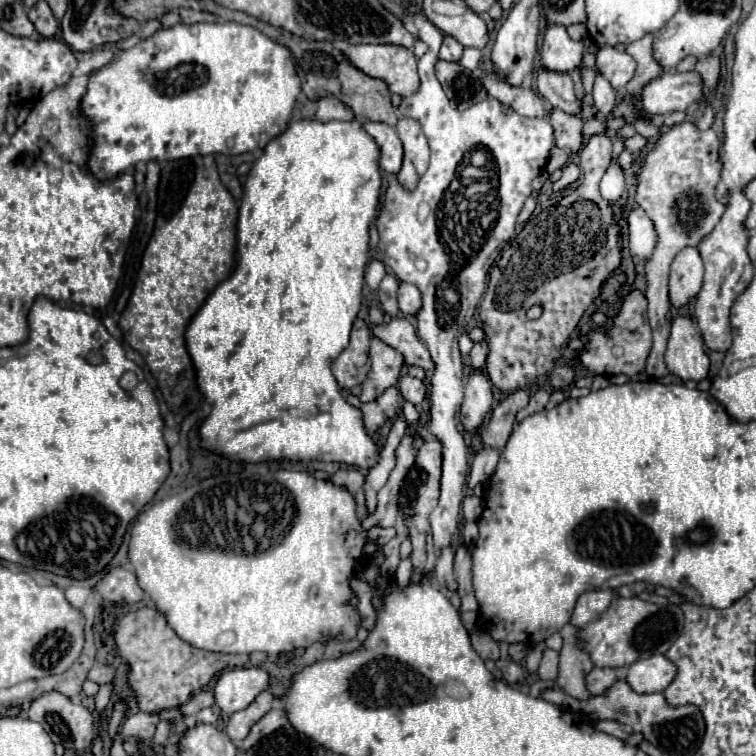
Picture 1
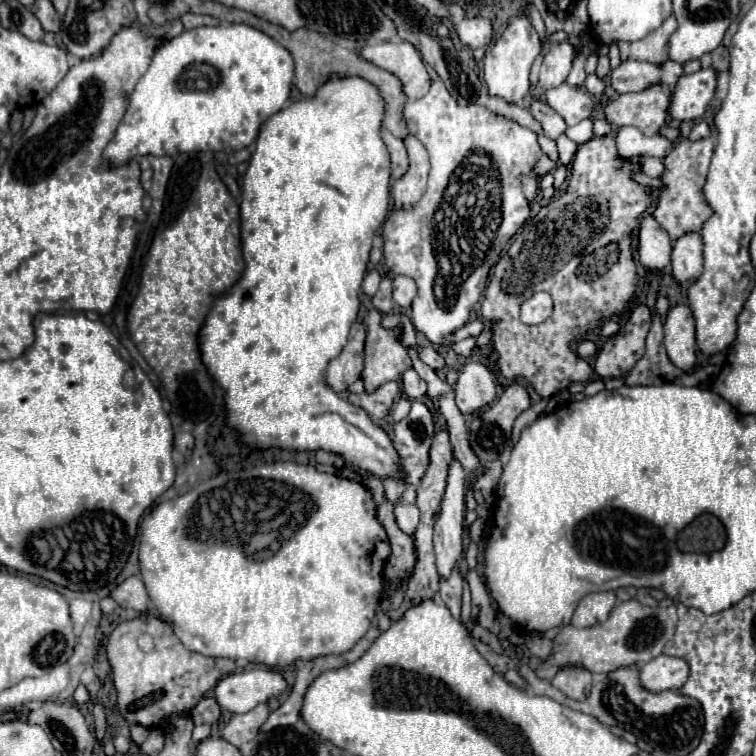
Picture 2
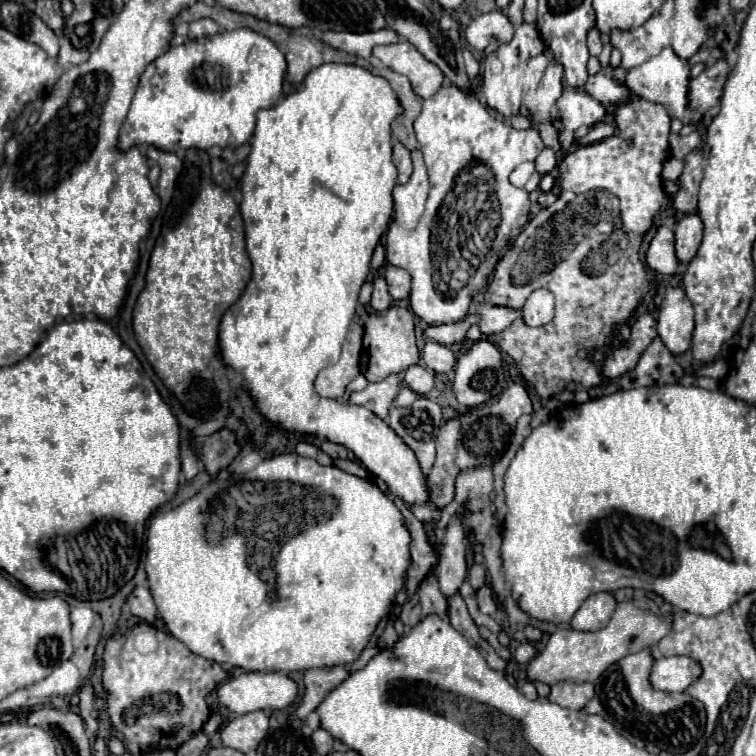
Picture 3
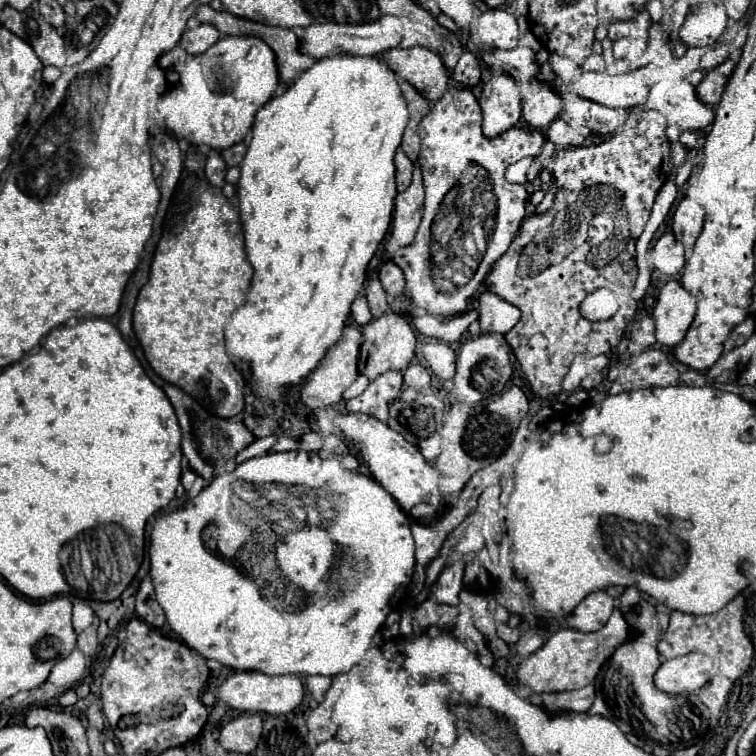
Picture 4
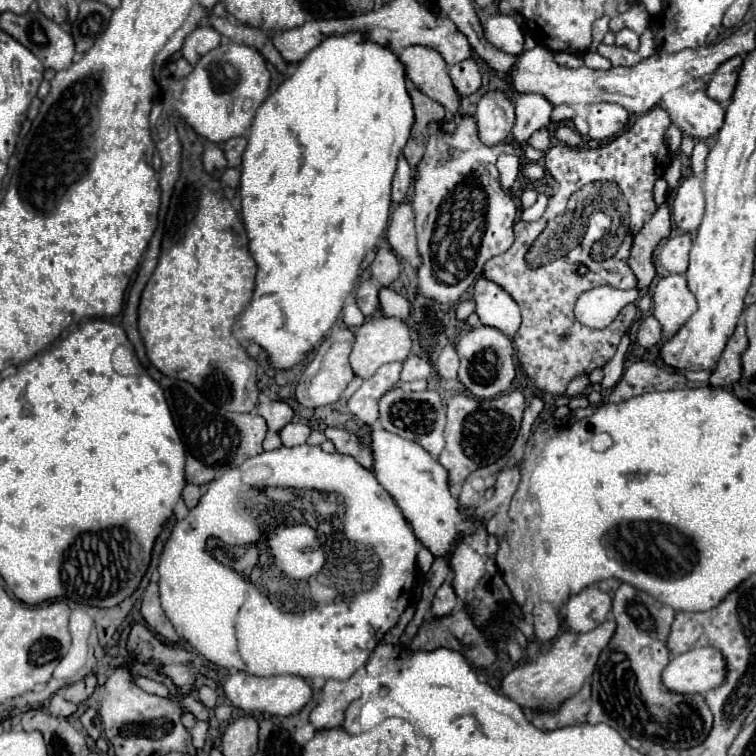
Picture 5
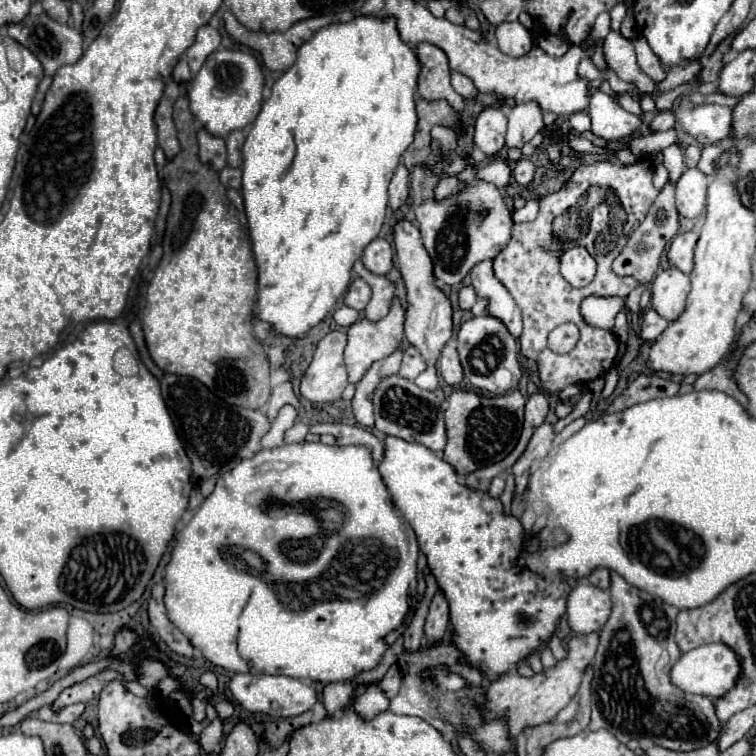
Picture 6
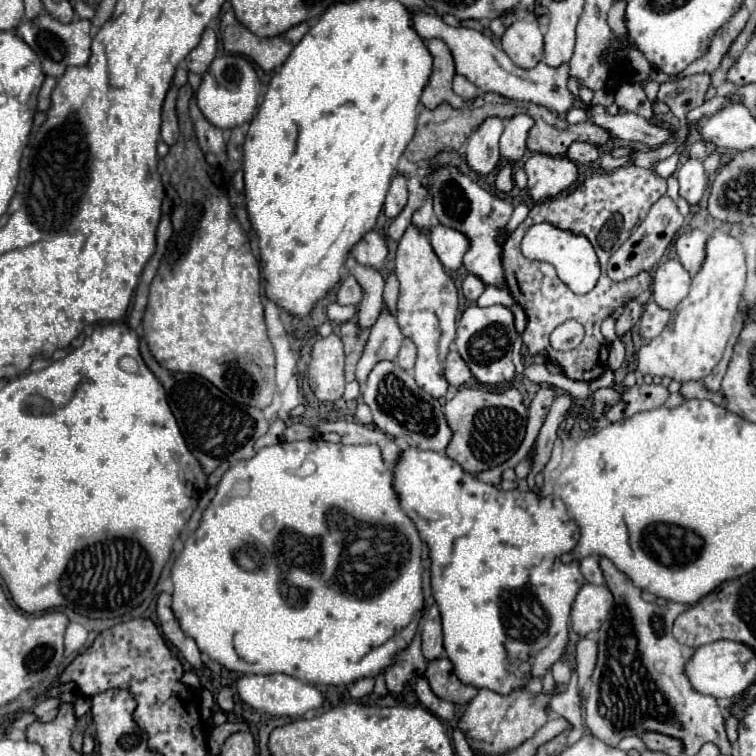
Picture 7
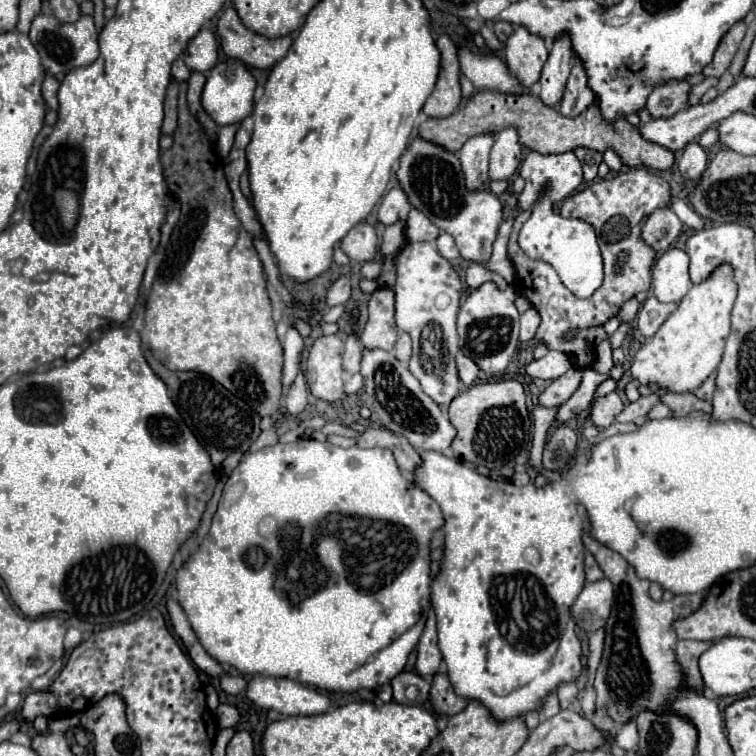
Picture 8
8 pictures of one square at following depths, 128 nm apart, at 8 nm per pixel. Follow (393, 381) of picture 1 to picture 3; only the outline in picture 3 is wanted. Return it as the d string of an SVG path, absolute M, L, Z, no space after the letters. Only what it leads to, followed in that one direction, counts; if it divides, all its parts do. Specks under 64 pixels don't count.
M392 306L386 310L386 314L370 314L360 358L360 372L366 376L368 382L378 382L384 380L388 374L398 374L408 366L418 364L418 360L420 356L414 336L414 318L406 308Z

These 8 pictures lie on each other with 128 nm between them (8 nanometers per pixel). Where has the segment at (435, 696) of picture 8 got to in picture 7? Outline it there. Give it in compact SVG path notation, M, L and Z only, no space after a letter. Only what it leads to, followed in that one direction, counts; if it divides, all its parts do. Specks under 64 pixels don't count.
M440 658L440 660L432 660L426 668L426 678L430 682L430 688L432 692L442 698L442 700L448 700L456 706L464 706L468 704L476 694L478 690L472 688L472 686L466 686L462 684L456 674L452 672L452 662L446 660L446 658Z

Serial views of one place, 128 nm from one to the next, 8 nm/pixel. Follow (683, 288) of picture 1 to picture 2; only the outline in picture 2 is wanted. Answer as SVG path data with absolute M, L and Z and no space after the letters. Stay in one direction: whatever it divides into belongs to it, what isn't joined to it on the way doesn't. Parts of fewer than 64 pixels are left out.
M686 232L674 242L672 250L672 274L682 282L692 282L702 270L702 238L698 232Z

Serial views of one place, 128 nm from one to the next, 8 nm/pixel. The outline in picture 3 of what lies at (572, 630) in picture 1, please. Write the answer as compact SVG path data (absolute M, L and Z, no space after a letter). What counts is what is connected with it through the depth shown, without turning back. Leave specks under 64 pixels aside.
M558 682L550 688L548 700L556 702L570 710L582 710L588 700L594 698L594 684L572 684L572 682Z

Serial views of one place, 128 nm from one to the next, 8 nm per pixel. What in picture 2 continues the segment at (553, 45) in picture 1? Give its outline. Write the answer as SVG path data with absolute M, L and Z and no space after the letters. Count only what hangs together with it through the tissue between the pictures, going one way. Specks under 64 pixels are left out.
M560 42L554 44L548 54L544 56L542 68L540 68L540 82L538 86L542 88L542 92L548 92L554 86L560 86L572 66L572 56L574 56L574 48L568 42Z

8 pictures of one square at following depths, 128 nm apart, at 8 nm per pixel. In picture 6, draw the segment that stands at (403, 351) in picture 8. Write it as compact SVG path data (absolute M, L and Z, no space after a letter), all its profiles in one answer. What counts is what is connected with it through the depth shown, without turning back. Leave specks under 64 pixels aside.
M408 346L404 350L404 358L402 358L402 366L400 366L400 376L402 378L408 378L408 380L414 380L422 370L424 370L424 360L422 360L422 354L414 348L414 346Z

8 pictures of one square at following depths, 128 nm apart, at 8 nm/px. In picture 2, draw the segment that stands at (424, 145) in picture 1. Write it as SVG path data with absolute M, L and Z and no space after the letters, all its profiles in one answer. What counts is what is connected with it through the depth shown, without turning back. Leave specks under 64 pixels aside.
M408 136L404 140L408 156L410 156L410 168L408 172L392 184L392 200L394 208L412 208L424 194L426 190L426 180L428 180L428 154L418 138Z

